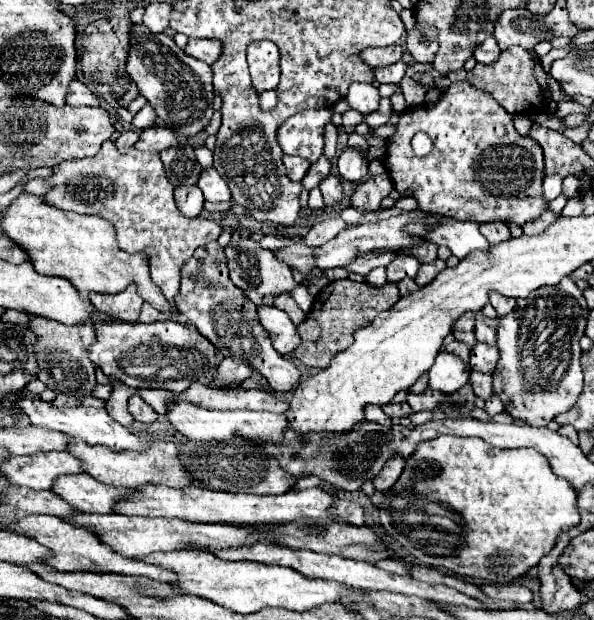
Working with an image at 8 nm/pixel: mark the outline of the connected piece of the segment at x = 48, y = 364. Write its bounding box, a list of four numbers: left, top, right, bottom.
[28,317,96,397]

